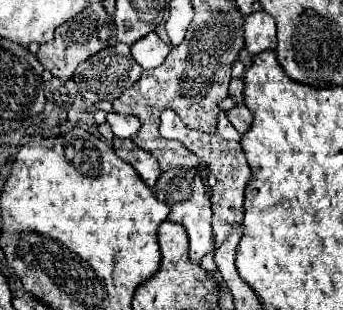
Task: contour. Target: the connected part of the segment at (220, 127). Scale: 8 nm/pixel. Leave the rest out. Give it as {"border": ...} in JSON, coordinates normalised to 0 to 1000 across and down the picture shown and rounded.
{"border":[[[638,365],[638,377],[633,377],[633,435],[662,448],[662,455],[697,455],[703,448],[703,435],[685,423],[685,410],[662,390],[656,365]]]}

